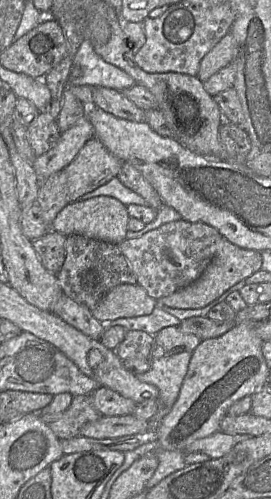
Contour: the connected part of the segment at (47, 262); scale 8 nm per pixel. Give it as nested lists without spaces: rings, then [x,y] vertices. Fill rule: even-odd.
[[[49,230],[44,236],[32,241],[32,246],[44,268],[55,275],[61,270],[65,261],[66,237]]]

